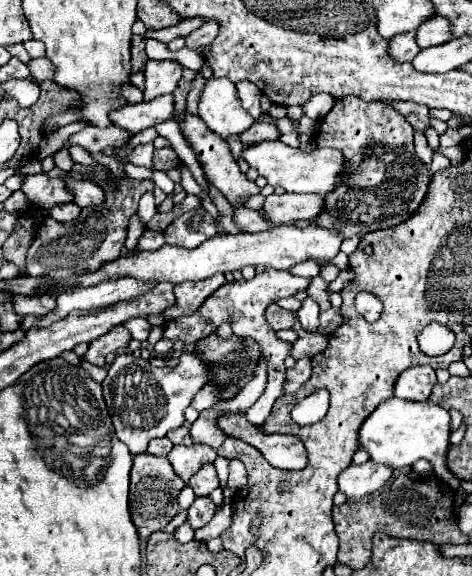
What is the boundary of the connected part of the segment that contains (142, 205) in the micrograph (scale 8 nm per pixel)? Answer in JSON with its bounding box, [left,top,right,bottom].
[137,192,157,224]

